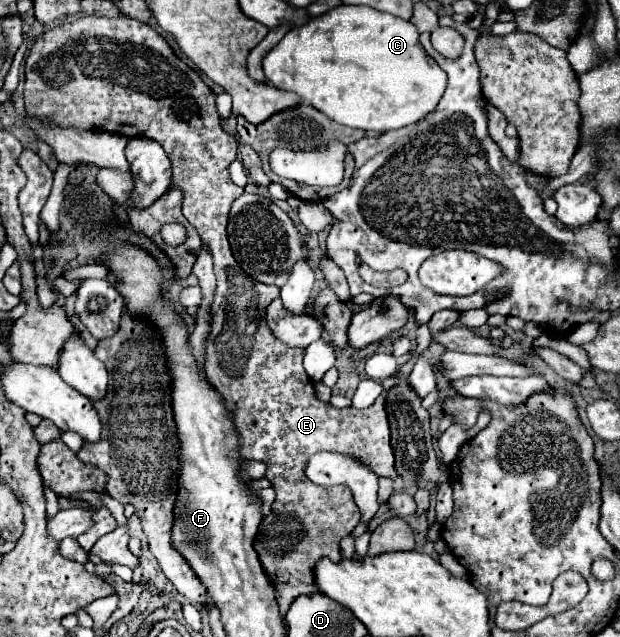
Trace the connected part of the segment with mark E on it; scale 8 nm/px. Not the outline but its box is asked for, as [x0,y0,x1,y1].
[25,16,397,616]

